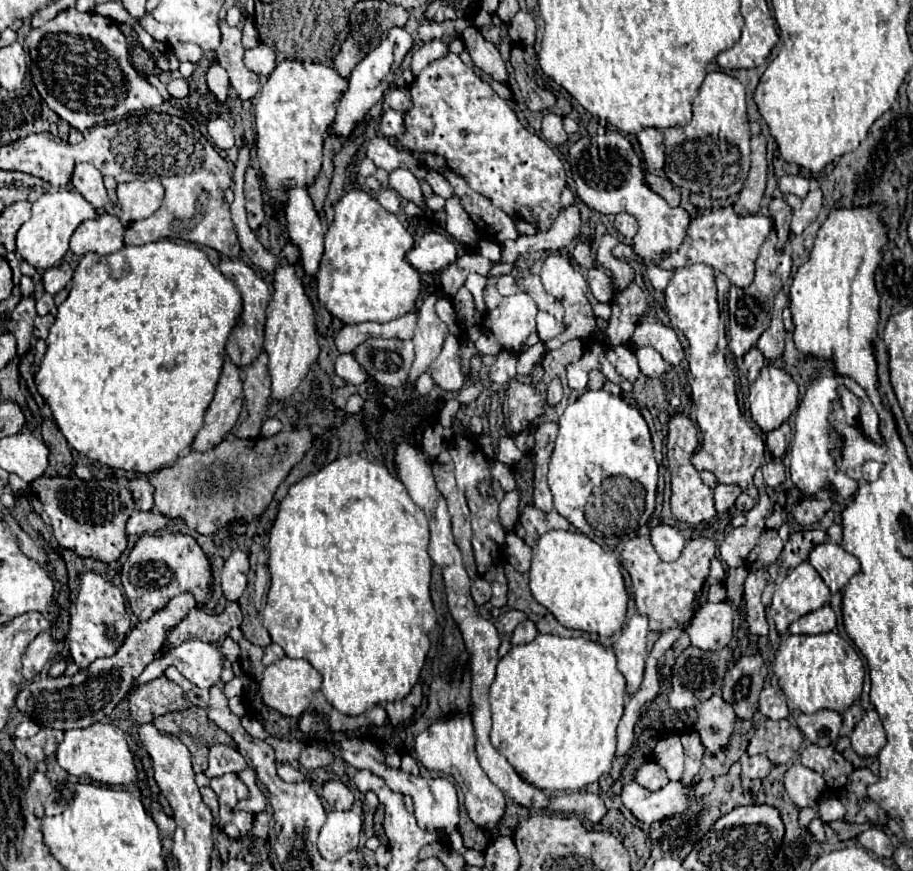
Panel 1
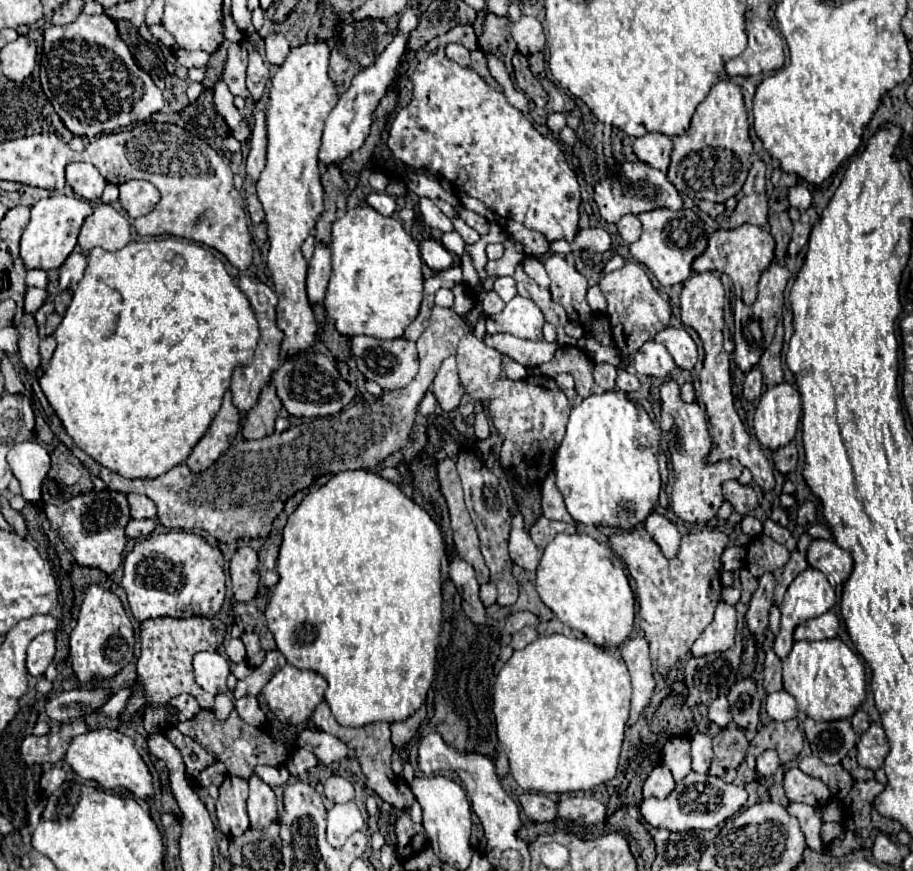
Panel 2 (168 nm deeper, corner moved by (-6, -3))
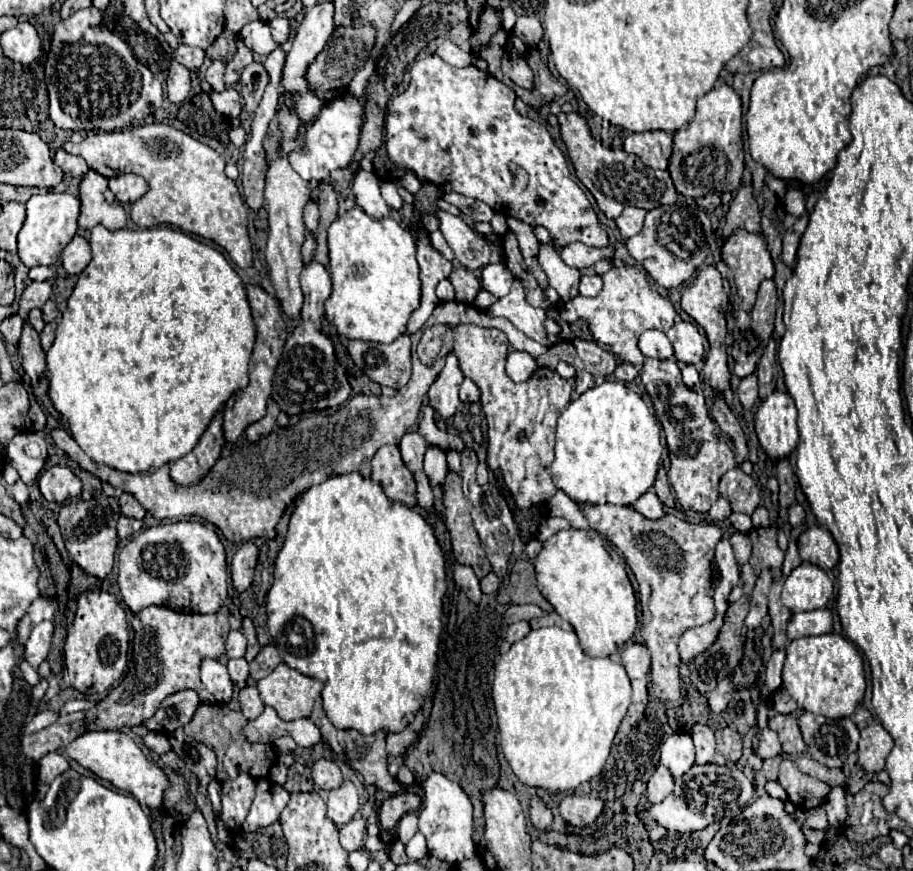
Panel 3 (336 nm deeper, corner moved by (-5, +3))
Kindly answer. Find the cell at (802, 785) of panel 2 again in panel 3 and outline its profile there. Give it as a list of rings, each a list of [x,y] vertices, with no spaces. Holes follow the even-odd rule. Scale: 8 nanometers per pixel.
[[[783,760],[779,768],[779,778],[777,782],[785,788],[789,800],[799,808],[799,810],[811,810],[817,808],[825,802],[825,796],[829,794],[829,786],[823,784],[821,780],[815,780],[795,766],[793,760]]]

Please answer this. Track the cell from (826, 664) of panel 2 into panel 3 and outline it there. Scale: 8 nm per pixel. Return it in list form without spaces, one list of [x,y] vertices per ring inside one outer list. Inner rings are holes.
[[[803,636],[787,646],[787,658],[783,664],[783,688],[791,694],[799,708],[825,718],[845,718],[851,716],[865,694],[865,674],[863,658],[859,648],[839,636]]]

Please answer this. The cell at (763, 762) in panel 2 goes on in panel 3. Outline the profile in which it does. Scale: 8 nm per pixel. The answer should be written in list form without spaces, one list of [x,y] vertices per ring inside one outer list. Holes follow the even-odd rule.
[[[763,728],[759,734],[759,750],[757,754],[765,760],[765,758],[773,758],[781,754],[781,742],[777,738],[777,732],[771,728]]]

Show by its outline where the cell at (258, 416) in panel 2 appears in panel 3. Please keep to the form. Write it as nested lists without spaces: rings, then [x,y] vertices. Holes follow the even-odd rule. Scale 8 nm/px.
[[[269,400],[265,418],[261,418],[259,422],[251,424],[251,426],[245,430],[247,440],[249,440],[249,442],[257,442],[257,440],[261,440],[263,436],[269,436],[271,430],[275,428],[275,424],[277,424],[277,416],[279,416],[279,406],[277,406],[273,400]]]

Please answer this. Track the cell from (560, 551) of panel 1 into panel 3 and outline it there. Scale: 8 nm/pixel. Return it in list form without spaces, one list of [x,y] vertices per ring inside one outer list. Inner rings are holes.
[[[561,530],[543,542],[535,558],[537,588],[567,620],[583,652],[589,656],[611,656],[633,638],[637,628],[637,600],[625,572],[625,560],[595,530]]]

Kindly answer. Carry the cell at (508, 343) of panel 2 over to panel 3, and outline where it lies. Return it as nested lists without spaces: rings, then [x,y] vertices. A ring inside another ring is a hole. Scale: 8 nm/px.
[[[439,302],[433,310],[431,318],[425,322],[425,326],[411,334],[413,342],[413,374],[407,386],[399,390],[395,398],[385,396],[365,396],[357,394],[349,398],[341,408],[331,416],[311,416],[305,420],[299,420],[293,426],[277,428],[271,432],[263,442],[255,444],[243,444],[235,446],[231,452],[227,452],[223,458],[217,460],[217,464],[211,468],[211,472],[195,486],[177,486],[169,476],[169,464],[157,468],[155,472],[143,472],[143,474],[127,474],[119,470],[111,470],[109,466],[97,466],[95,462],[77,446],[77,442],[65,432],[65,430],[51,430],[51,436],[55,444],[69,454],[71,460],[75,460],[83,470],[99,476],[103,482],[111,484],[113,488],[121,488],[123,492],[129,492],[137,498],[137,502],[153,514],[157,520],[165,518],[189,518],[199,516],[213,526],[217,526],[223,536],[229,542],[243,544],[251,538],[275,538],[275,526],[281,520],[285,508],[299,498],[307,488],[321,484],[323,480],[339,474],[359,472],[363,478],[369,478],[371,474],[371,458],[373,454],[385,446],[385,444],[399,444],[401,436],[415,424],[417,414],[421,412],[421,406],[427,398],[429,386],[435,382],[439,372],[445,366],[447,354],[453,350],[453,328],[455,324],[477,324],[477,326],[489,326],[499,328],[507,334],[511,346],[515,350],[525,350],[533,358],[539,358],[547,348],[529,336],[525,336],[521,330],[517,330],[507,318],[491,318],[481,308],[465,302]],[[433,324],[447,324],[449,330],[443,338],[443,348],[431,368],[423,366],[415,354],[415,344],[421,338],[421,332]]]

